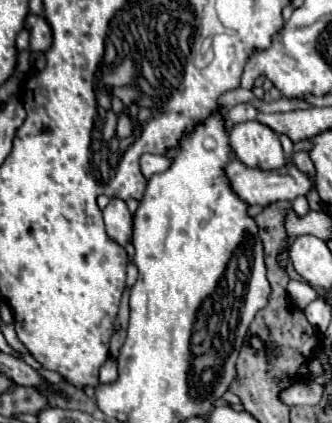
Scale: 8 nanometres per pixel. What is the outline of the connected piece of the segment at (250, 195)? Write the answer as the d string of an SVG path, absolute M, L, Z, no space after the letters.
M233 158L231 164L227 166L227 176L231 178L231 188L251 206L255 204L269 206L271 202L277 202L277 200L293 202L297 196L307 196L309 190L315 188L315 178L301 172L293 162L287 162L283 168L277 168L277 170L261 170L261 168L249 168L237 158Z

